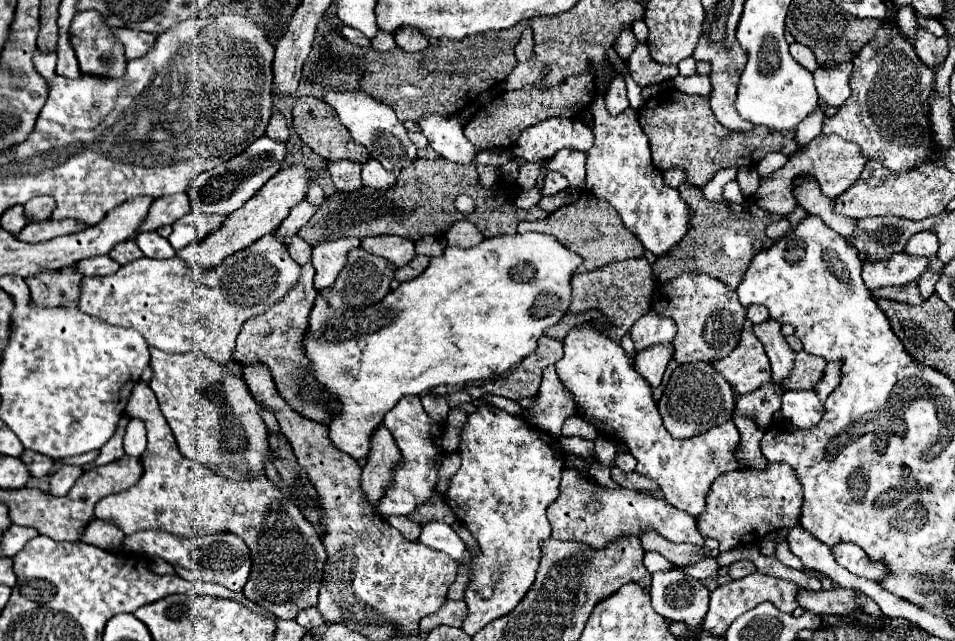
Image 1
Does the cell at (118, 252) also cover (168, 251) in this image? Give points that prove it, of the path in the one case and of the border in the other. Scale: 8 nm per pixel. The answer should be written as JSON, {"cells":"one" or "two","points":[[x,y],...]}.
{"cells":"two","points":[[133,238],[136,241],[136,244],[140,247],[140,250],[144,253],[144,257]]}

